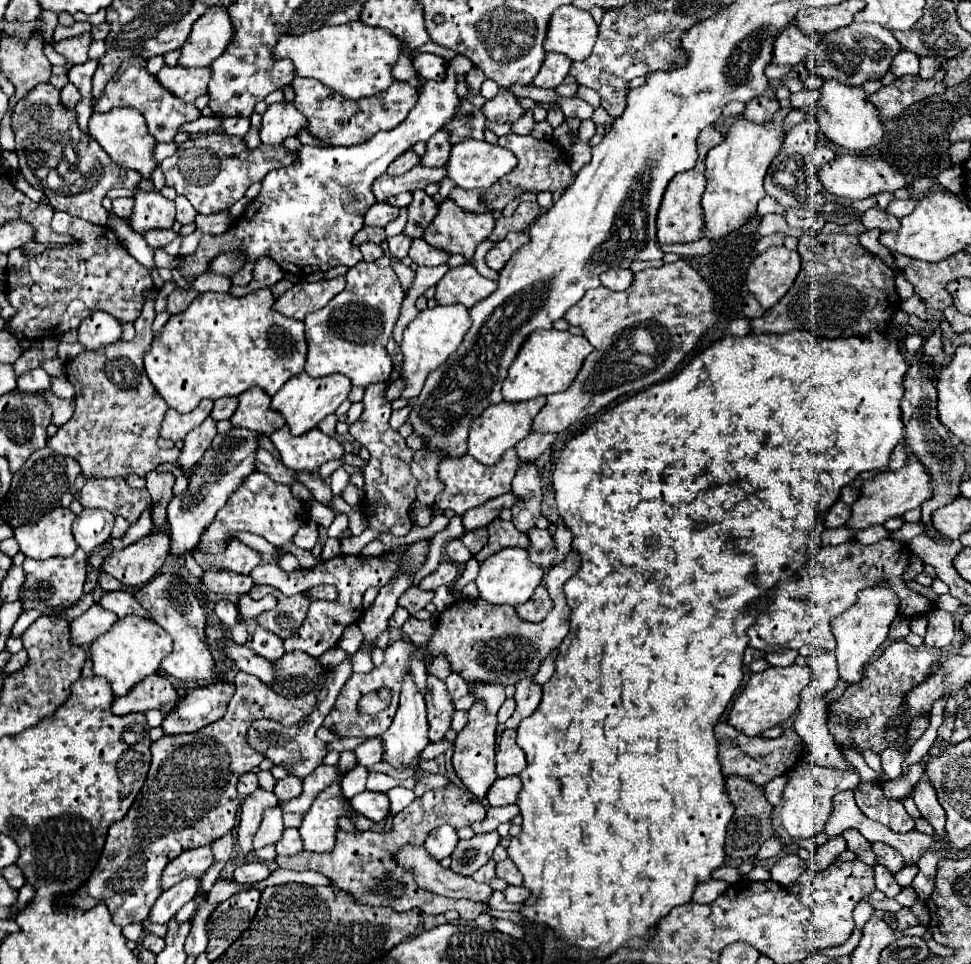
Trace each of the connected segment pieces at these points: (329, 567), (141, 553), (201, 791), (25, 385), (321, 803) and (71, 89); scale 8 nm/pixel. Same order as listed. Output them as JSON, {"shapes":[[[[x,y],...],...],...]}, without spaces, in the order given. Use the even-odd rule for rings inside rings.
{"shapes":[[[[398,546],[396,550],[390,550],[382,556],[376,556],[376,558],[366,558],[366,556],[336,556],[332,560],[326,560],[326,562],[320,562],[318,566],[314,566],[312,570],[296,570],[296,572],[282,572],[276,564],[270,564],[270,562],[262,562],[258,564],[252,572],[250,572],[250,578],[256,582],[256,584],[270,584],[272,578],[304,578],[304,584],[312,586],[312,584],[332,584],[338,588],[338,598],[334,602],[322,602],[322,600],[316,600],[316,602],[310,602],[310,610],[306,614],[306,620],[302,622],[302,626],[283,641],[283,646],[286,652],[292,652],[300,650],[306,652],[308,656],[319,658],[328,652],[330,648],[334,648],[342,636],[342,632],[360,620],[364,608],[362,608],[362,596],[364,592],[370,588],[370,586],[376,586],[376,588],[382,588],[386,586],[394,576],[398,576],[400,572],[400,560],[402,556],[406,554],[408,546]]],[[[154,532],[138,540],[136,544],[114,552],[102,564],[104,572],[118,578],[128,588],[140,588],[158,574],[168,558],[168,534]]],[[[238,672],[234,678],[236,692],[218,722],[194,734],[164,736],[152,742],[152,764],[140,794],[128,814],[110,826],[100,860],[86,884],[68,896],[56,896],[56,906],[90,910],[98,902],[106,902],[114,924],[142,922],[162,892],[160,876],[164,866],[184,850],[208,846],[234,828],[240,804],[236,794],[238,778],[264,760],[264,754],[252,750],[246,740],[252,722],[270,718],[284,726],[300,724],[314,710],[322,684],[324,678],[318,678],[312,692],[300,698],[284,698],[254,676]]],[[[36,368],[36,370],[26,372],[24,376],[18,378],[18,388],[20,388],[22,392],[48,390],[48,388],[50,388],[50,376],[48,376],[42,368]]],[[[332,782],[324,788],[310,810],[304,814],[304,822],[298,828],[304,840],[304,850],[308,852],[332,852],[336,844],[338,818],[344,816],[344,794],[340,782]]],[[[66,84],[64,88],[62,88],[62,100],[64,100],[64,104],[66,104],[66,108],[74,108],[78,102],[80,102],[80,90],[76,88],[76,86],[72,86],[72,84]]]]}

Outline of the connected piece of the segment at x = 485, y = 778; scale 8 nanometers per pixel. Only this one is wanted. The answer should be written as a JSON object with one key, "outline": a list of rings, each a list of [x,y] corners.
{"outline":[[[484,684],[480,688],[470,688],[470,692],[476,696],[476,702],[468,710],[468,724],[458,732],[452,766],[462,780],[462,784],[478,798],[484,800],[488,788],[496,782],[496,770],[494,770],[494,754],[496,754],[496,712],[506,700],[504,686],[500,684]]]}

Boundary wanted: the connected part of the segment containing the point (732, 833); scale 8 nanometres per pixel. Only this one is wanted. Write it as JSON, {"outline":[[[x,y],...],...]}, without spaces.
{"outline":[[[730,776],[726,780],[726,792],[734,804],[734,816],[728,824],[728,834],[726,834],[726,856],[736,858],[736,860],[746,860],[754,856],[760,846],[772,838],[772,826],[770,826],[770,814],[772,814],[772,804],[764,796],[764,788],[758,784],[752,784],[750,780],[740,780],[736,776]]]}

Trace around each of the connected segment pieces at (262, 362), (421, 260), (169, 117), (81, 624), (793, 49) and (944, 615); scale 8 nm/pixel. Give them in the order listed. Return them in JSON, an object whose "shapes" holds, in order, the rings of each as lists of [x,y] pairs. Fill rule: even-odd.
{"shapes":[[[[268,288],[236,298],[220,292],[200,294],[180,316],[172,316],[162,334],[152,342],[152,350],[144,356],[144,368],[166,404],[182,414],[192,412],[204,398],[218,400],[224,396],[240,396],[244,390],[258,386],[274,396],[292,376],[304,372],[306,338],[304,324],[280,316],[274,308],[274,296]]],[[[422,238],[412,242],[408,256],[416,266],[440,266],[448,260],[448,252],[440,252],[438,248],[432,248]]],[[[132,56],[132,58],[124,60],[124,64],[116,72],[116,76],[106,84],[100,100],[96,102],[96,112],[110,112],[112,108],[120,108],[120,106],[140,110],[140,114],[146,118],[148,130],[156,138],[156,142],[174,142],[174,136],[178,134],[182,124],[192,122],[202,116],[202,112],[196,108],[194,102],[184,102],[178,96],[174,96],[172,92],[168,92],[156,80],[156,76],[146,70],[146,60],[140,56]]],[[[94,604],[82,616],[72,620],[72,644],[90,646],[98,636],[106,634],[116,622],[118,616],[114,612],[102,608],[100,604]]],[[[796,26],[786,28],[774,44],[774,64],[798,64],[814,50],[818,38],[804,36]]],[[[936,608],[936,612],[932,612],[932,616],[928,616],[928,632],[924,636],[924,644],[934,646],[934,648],[946,648],[946,646],[950,646],[952,638],[954,638],[952,614]]]]}

